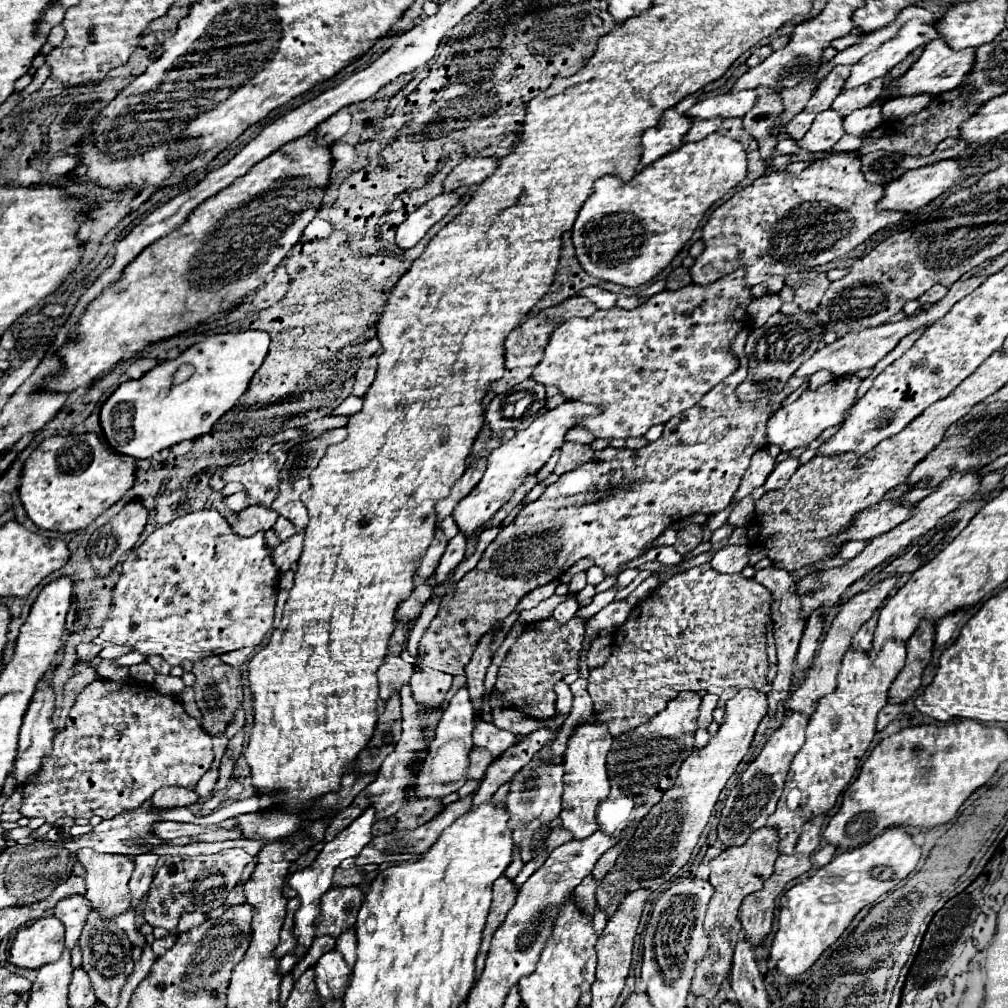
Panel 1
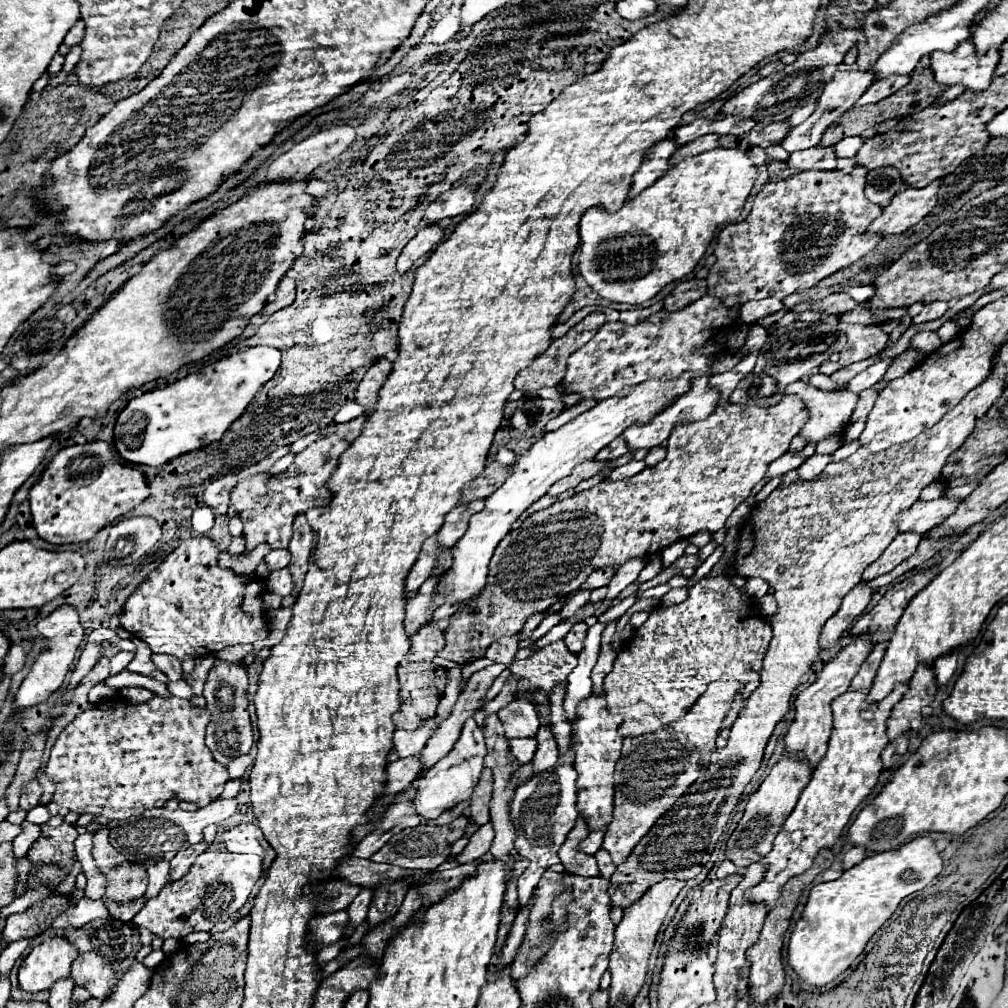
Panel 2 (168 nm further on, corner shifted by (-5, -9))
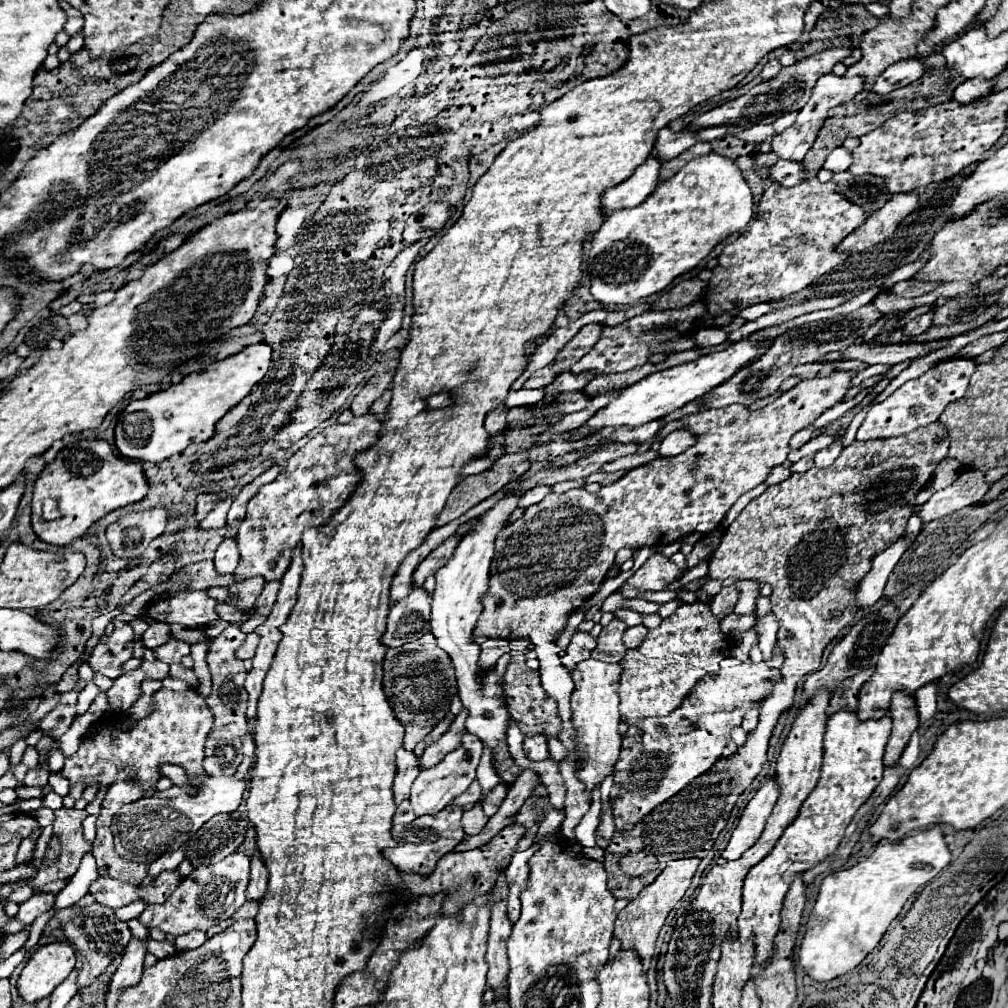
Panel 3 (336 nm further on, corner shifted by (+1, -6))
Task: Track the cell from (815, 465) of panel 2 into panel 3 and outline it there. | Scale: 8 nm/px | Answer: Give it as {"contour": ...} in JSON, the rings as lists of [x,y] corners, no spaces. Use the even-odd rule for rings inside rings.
{"contour":[[[835,440],[831,446],[827,446],[827,448],[819,450],[819,452],[813,456],[813,462],[815,462],[815,466],[819,466],[819,468],[831,466],[831,462],[835,462],[835,458],[839,456],[839,452],[841,452],[841,450],[843,450],[843,446],[841,446],[841,440]]]}

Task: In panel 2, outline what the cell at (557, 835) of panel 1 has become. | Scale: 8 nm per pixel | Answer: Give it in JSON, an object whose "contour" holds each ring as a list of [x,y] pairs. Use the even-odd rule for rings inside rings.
{"contour":[[[605,829],[589,833],[589,837],[587,837],[587,839],[581,843],[581,851],[585,851],[585,853],[595,853],[595,851],[601,847],[603,837],[605,837]]]}

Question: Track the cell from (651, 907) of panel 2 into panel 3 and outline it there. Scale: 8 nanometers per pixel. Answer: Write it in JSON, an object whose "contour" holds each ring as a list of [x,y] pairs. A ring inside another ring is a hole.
{"contour":[[[699,858],[671,860],[661,870],[661,874],[655,878],[655,882],[645,886],[641,890],[641,894],[635,900],[631,900],[625,906],[625,910],[621,910],[617,914],[617,920],[615,920],[615,938],[619,938],[621,950],[633,950],[633,952],[639,954],[645,972],[649,968],[649,962],[651,962],[651,956],[653,956],[653,948],[655,948],[655,940],[659,936],[659,930],[661,930],[667,914],[671,912],[671,908],[683,898],[685,890],[689,888],[691,878],[693,878],[697,866],[699,866]]]}

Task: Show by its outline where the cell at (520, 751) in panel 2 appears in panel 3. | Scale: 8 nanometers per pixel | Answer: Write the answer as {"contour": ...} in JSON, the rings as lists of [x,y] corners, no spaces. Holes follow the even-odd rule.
{"contour":[[[535,734],[523,740],[523,750],[527,754],[529,760],[545,760],[549,758],[549,748],[547,748],[547,740],[543,734]]]}

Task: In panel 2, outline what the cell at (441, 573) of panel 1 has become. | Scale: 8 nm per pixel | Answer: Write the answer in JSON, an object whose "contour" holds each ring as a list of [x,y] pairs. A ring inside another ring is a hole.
{"contour":[[[427,579],[419,591],[411,593],[411,597],[407,597],[407,607],[405,607],[405,633],[407,637],[415,635],[429,619],[431,613],[431,605],[435,599],[435,587],[437,587],[437,579]]]}

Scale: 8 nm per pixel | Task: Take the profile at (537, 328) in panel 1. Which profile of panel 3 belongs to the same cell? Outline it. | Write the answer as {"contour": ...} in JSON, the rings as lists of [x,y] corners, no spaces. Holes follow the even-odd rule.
{"contour":[[[587,324],[583,326],[557,354],[553,364],[549,366],[555,372],[567,372],[571,370],[571,366],[583,356],[587,354],[587,350],[591,350],[591,346],[599,340],[601,334],[601,324]]]}

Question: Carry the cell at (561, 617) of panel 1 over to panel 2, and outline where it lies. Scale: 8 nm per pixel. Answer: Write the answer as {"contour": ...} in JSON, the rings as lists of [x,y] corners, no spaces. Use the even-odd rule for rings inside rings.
{"contour":[[[577,623],[577,625],[567,633],[567,637],[565,637],[565,645],[569,647],[571,653],[575,653],[575,655],[581,653],[581,649],[583,649],[583,639],[585,639],[587,629],[589,629],[587,623]]]}

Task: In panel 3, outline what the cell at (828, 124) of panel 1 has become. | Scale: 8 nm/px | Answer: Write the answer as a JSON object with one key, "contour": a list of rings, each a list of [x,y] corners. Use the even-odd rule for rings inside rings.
{"contour":[[[777,160],[777,164],[771,166],[771,178],[777,180],[783,186],[795,186],[803,182],[807,176],[803,162],[795,160]]]}

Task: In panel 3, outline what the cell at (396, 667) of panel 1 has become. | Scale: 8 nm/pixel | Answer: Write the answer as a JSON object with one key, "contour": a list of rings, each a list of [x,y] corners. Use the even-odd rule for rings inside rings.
{"contour":[[[425,634],[419,640],[409,642],[407,646],[389,648],[383,670],[383,690],[389,698],[389,704],[393,706],[395,716],[405,726],[403,746],[407,750],[413,750],[415,744],[427,736],[431,726],[445,716],[445,712],[449,710],[451,694],[457,692],[451,660],[447,658],[447,654],[443,654],[443,650],[439,650],[435,636]]]}

